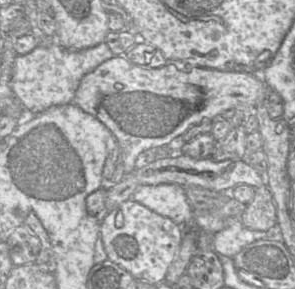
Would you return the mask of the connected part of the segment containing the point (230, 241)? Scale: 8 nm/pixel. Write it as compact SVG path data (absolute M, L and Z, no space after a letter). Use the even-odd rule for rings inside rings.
M241 220L213 235L213 250L218 255L233 258L247 245L261 239L277 236L277 231L255 231L246 228Z

